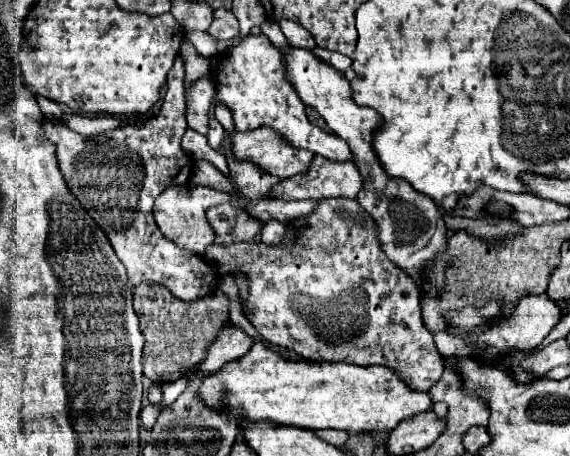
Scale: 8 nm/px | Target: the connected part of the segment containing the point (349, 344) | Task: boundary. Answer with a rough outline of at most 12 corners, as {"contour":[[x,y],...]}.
{"contour":[[356,200],[210,244],[244,314],[312,362],[430,390],[420,290]]}

